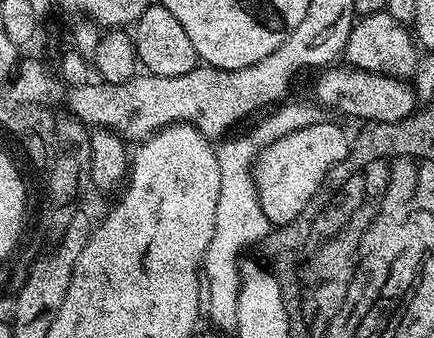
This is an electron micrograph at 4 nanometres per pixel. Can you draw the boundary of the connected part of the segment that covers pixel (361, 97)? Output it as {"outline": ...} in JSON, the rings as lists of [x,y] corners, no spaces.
{"outline":[[[332,65],[321,70],[316,79],[315,102],[329,112],[341,111],[368,123],[389,123],[402,121],[417,110],[416,95],[412,92],[411,82],[395,79],[375,71],[358,71],[344,65]]]}

